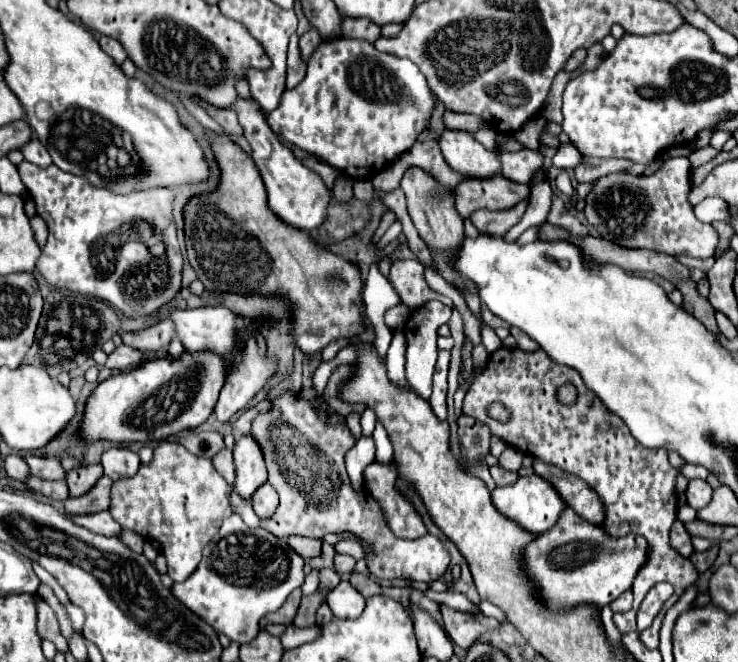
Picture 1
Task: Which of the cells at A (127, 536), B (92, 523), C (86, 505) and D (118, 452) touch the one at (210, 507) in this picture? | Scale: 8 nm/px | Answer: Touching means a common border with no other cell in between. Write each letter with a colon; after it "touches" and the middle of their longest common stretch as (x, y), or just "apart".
A: touches (135, 532)
B: touches (115, 519)
C: touches (109, 495)
D: touches (129, 477)

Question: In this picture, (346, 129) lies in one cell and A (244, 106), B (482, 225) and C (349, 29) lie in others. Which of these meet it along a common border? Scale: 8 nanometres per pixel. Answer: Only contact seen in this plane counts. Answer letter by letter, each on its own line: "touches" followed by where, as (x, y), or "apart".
A: touches (270, 126)
B: apart
C: touches (352, 38)

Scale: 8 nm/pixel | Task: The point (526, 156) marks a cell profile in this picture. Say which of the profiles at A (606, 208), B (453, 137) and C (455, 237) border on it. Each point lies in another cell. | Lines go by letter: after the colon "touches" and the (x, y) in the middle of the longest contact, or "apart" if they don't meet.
A: apart
B: touches (500, 163)
C: apart

